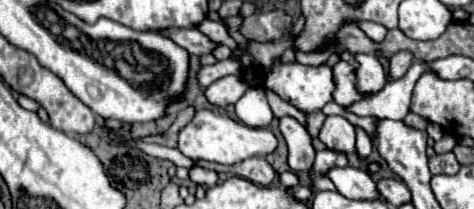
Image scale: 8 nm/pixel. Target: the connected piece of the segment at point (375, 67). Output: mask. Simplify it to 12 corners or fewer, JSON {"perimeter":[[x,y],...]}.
{"perimeter":[[341,51],[355,61],[355,87],[361,95],[379,93],[387,79],[375,55]]}

